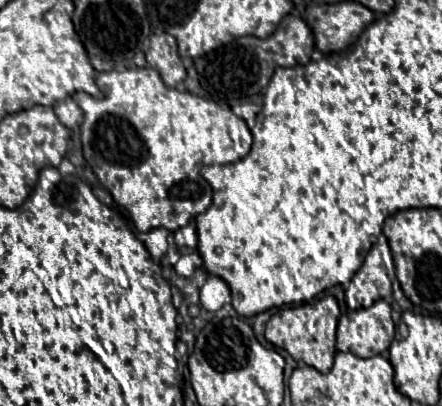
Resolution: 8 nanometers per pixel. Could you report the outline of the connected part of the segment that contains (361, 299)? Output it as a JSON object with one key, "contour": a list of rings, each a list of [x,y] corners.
{"contour":[[[381,234],[345,290],[348,308],[368,308],[380,298],[390,298],[393,281],[387,273],[394,272],[394,269],[388,240]]]}

